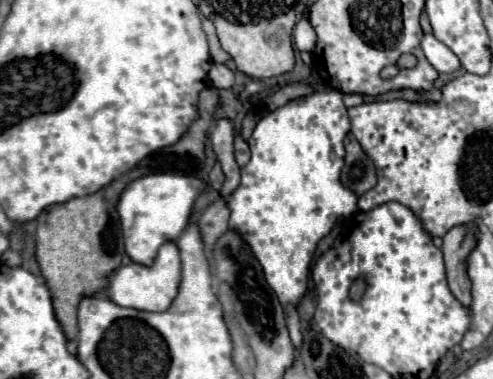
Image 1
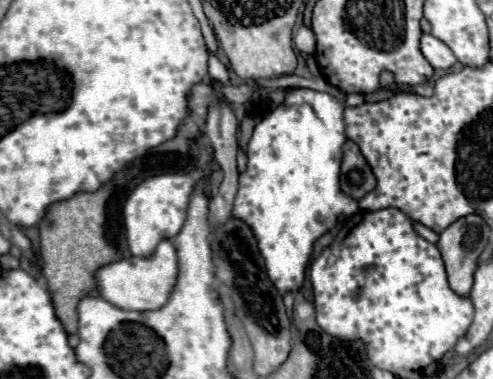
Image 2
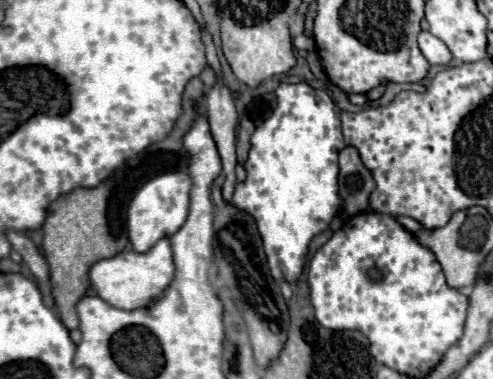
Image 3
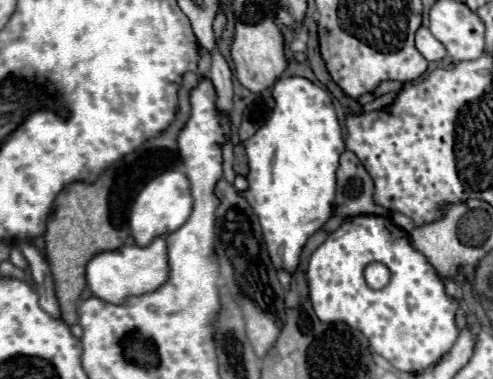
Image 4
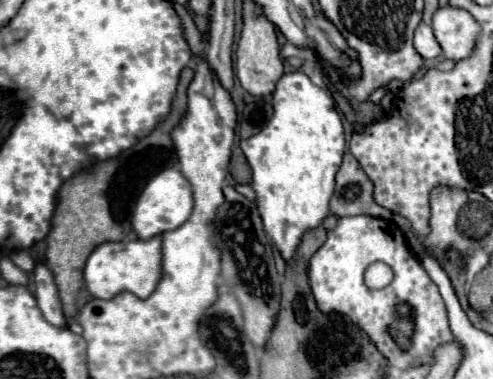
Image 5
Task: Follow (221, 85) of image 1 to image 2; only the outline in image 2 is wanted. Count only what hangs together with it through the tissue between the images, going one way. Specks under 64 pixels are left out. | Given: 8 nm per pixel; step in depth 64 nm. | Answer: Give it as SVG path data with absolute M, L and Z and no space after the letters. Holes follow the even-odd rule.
M209 53L208 59L208 74L210 80L222 82L222 84L229 83L228 68L212 53Z

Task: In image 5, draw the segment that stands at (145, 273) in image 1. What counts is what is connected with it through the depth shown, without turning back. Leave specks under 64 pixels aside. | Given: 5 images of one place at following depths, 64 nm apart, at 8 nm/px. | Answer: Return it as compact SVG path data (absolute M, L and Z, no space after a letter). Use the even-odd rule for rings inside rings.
M162 238L152 240L124 240L100 244L88 258L84 268L86 288L94 298L112 300L120 292L132 292L140 298L150 296L162 278Z

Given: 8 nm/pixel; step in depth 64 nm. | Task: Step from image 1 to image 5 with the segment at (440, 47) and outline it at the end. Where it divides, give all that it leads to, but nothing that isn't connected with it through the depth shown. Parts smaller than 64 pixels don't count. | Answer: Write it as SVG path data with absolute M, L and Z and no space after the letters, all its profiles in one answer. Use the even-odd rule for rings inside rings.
M424 22L416 28L414 48L418 50L418 54L420 54L422 58L438 58L438 56L442 54L442 48L440 48L440 44L438 44L436 38L434 38L432 28L426 26Z

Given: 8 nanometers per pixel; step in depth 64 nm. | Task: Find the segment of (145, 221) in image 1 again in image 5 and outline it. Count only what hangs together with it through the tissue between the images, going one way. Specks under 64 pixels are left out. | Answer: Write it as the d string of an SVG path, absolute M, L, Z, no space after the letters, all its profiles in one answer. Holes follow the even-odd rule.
M166 168L160 174L156 174L142 190L136 202L136 210L132 214L132 228L140 240L150 240L152 236L176 230L180 224L184 224L184 220L188 220L190 212L192 212L192 188L188 180L182 176L180 170Z

